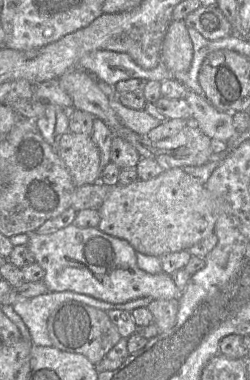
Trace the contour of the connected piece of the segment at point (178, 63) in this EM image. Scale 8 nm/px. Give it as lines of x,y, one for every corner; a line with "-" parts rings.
172,21
161,49
161,62
174,75
188,72
193,58
193,45
184,21

